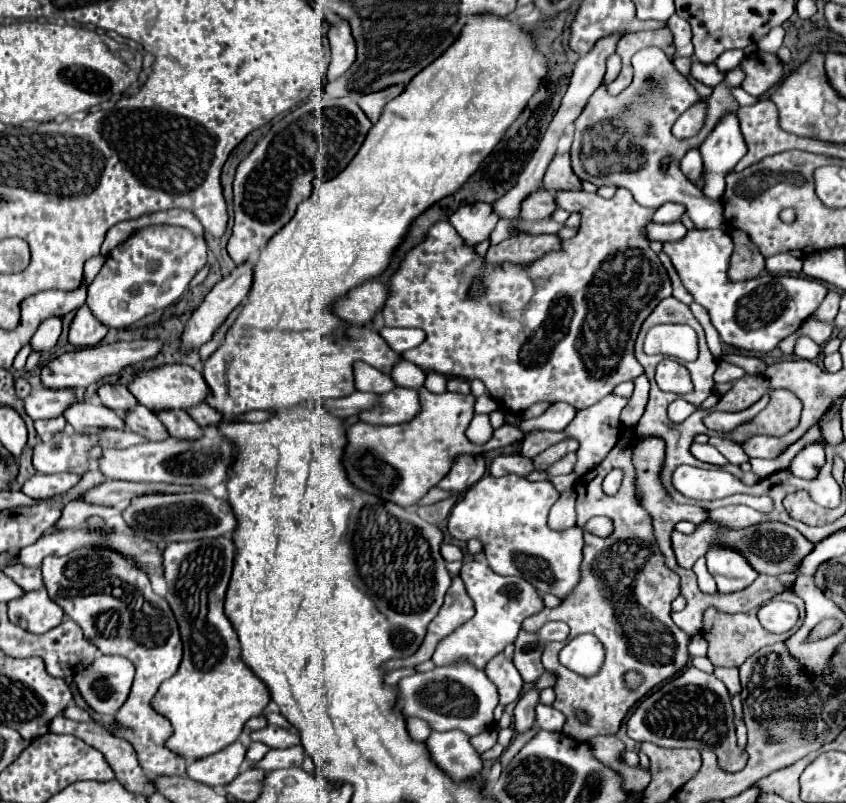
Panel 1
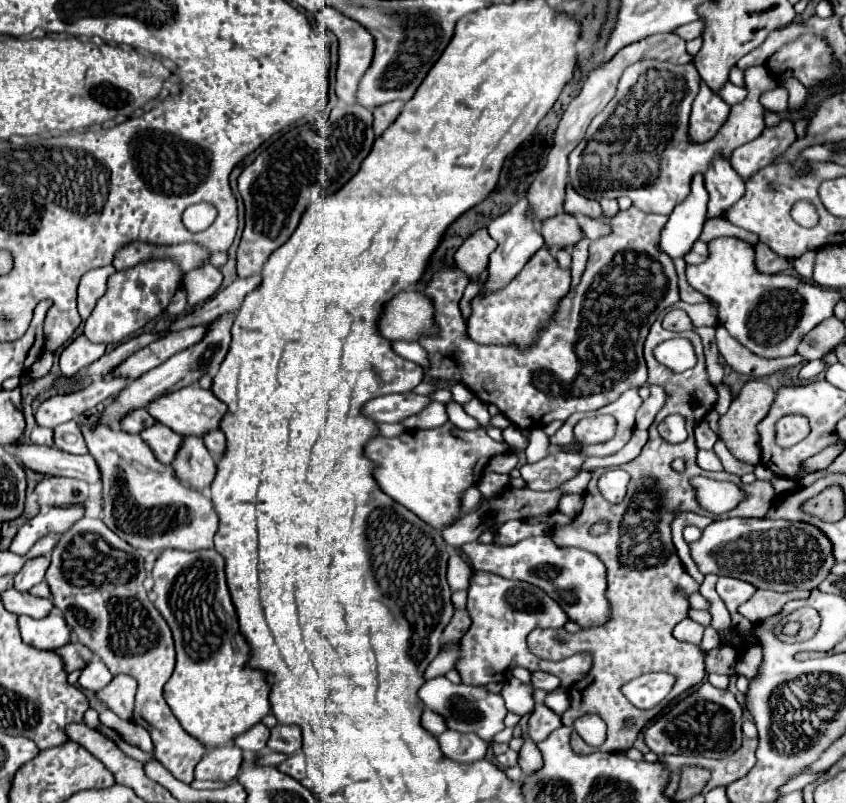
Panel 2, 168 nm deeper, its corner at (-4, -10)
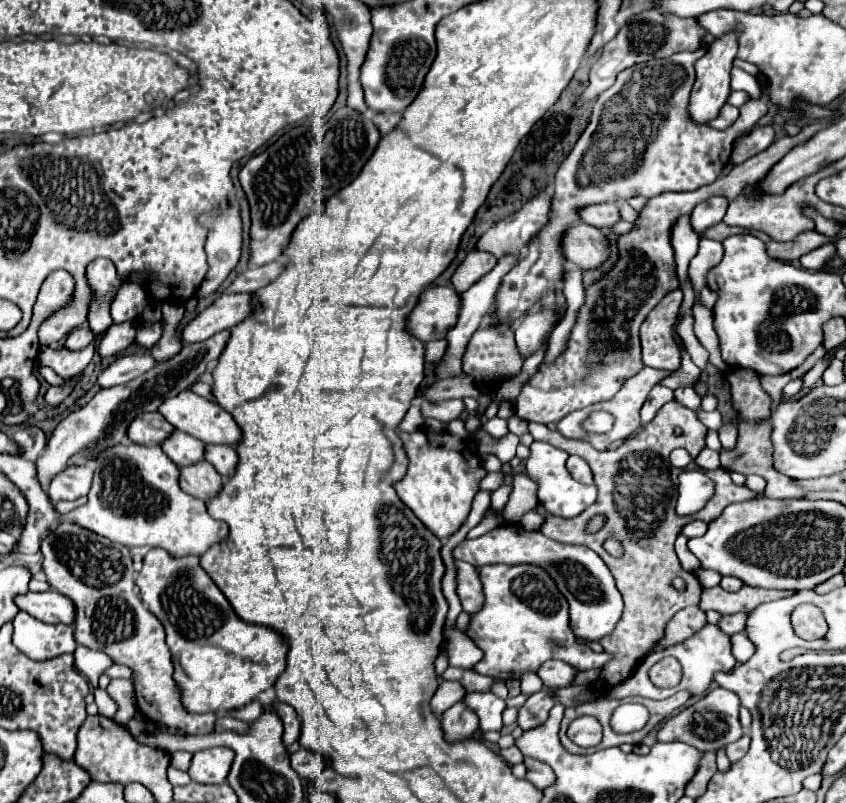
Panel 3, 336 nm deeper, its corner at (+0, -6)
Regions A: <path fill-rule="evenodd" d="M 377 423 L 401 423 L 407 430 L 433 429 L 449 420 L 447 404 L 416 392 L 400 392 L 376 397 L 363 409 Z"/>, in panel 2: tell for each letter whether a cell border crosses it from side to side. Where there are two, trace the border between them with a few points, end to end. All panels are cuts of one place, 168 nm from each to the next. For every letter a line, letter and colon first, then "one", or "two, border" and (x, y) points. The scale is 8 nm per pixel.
A: two, border (432, 401), (418, 413), (406, 417), (400, 422)

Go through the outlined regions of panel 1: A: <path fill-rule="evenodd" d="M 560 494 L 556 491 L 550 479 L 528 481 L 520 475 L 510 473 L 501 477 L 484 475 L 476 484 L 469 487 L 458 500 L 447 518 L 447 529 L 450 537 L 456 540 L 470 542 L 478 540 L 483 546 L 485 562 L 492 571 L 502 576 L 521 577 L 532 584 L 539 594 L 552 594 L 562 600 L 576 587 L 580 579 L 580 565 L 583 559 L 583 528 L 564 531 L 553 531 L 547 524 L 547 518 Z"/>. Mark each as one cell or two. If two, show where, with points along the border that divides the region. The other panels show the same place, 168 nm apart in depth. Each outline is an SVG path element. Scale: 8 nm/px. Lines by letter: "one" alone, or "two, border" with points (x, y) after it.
A: one

